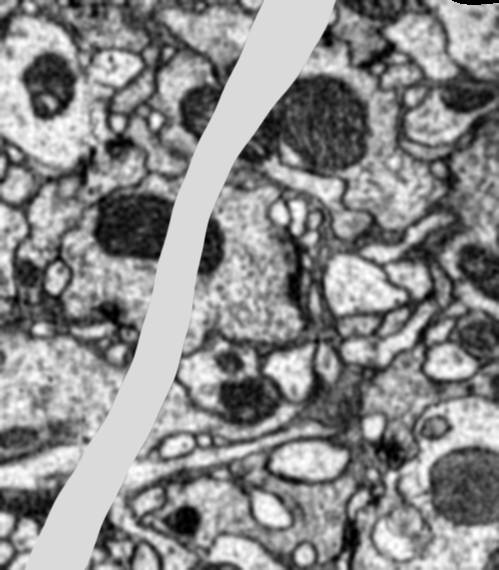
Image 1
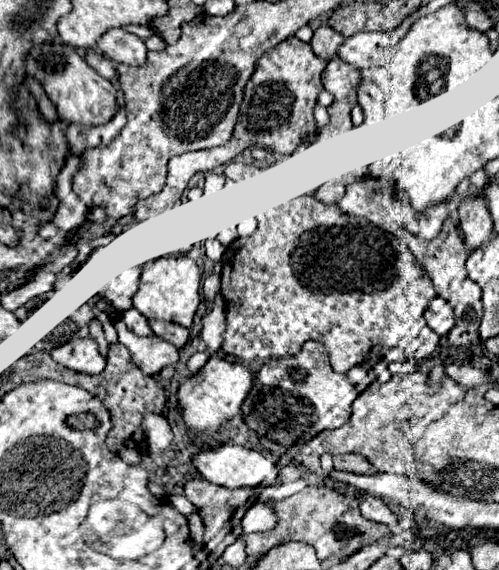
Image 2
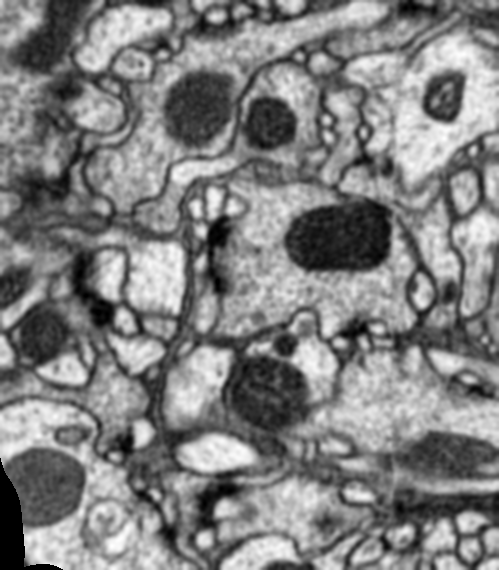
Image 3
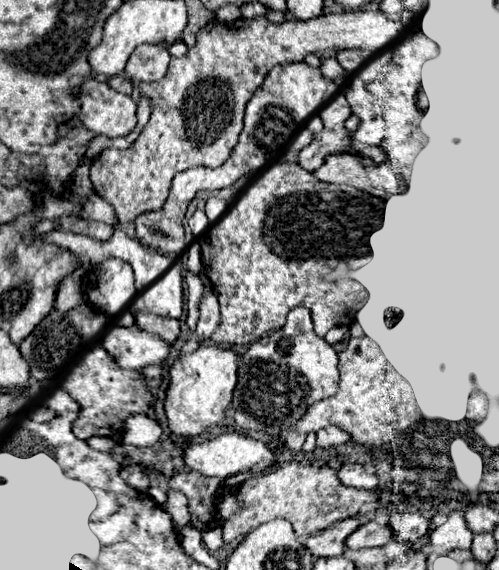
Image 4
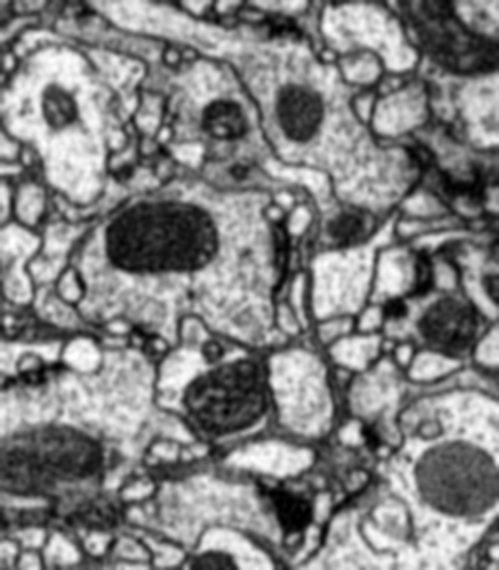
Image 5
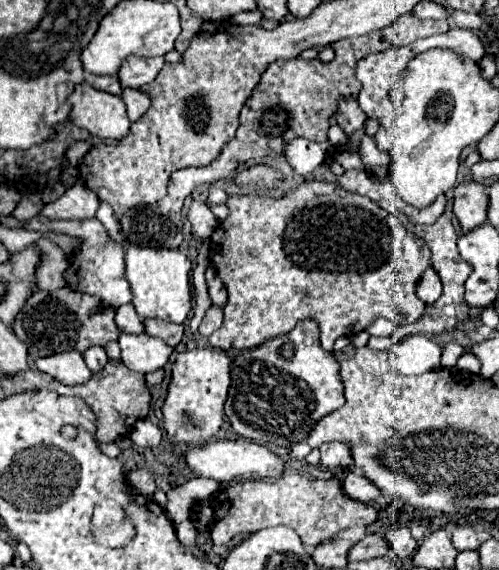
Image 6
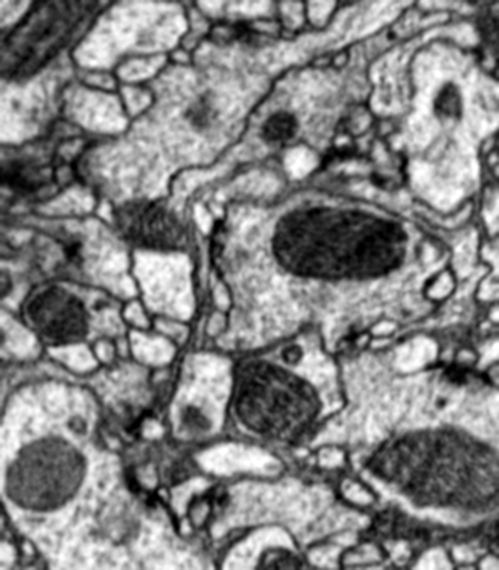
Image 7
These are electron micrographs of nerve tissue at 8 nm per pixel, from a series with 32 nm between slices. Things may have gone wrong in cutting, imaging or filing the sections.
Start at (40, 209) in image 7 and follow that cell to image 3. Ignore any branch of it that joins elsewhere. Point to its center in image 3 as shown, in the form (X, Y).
(104, 210)

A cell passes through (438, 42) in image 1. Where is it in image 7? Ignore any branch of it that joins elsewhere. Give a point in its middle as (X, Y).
(138, 26)

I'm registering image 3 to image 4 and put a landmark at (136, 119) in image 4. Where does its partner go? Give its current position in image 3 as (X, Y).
(126, 117)

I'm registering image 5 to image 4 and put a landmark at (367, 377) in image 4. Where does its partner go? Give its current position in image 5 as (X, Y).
(126, 390)

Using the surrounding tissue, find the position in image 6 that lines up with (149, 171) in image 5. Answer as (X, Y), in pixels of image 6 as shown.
(349, 171)

